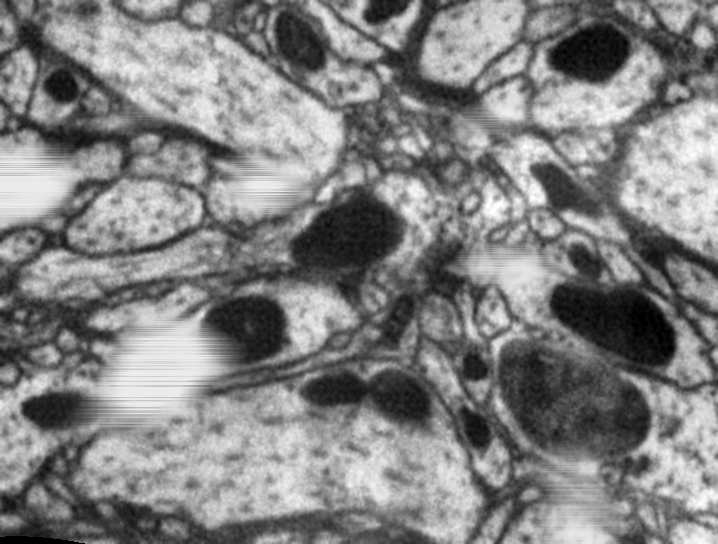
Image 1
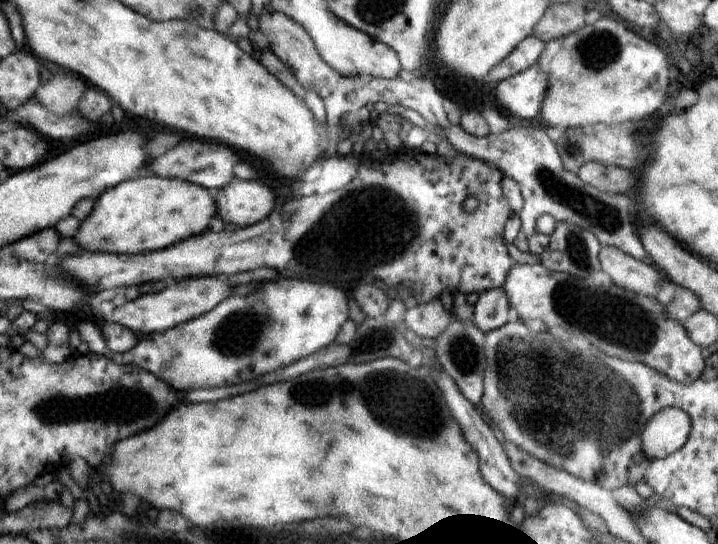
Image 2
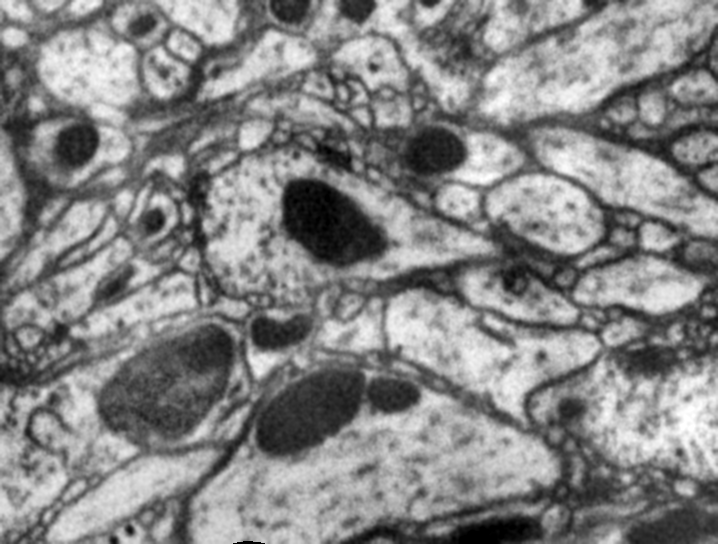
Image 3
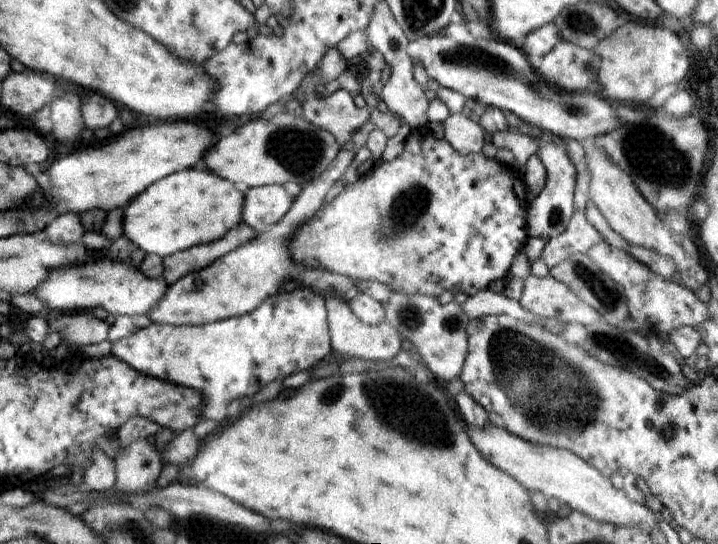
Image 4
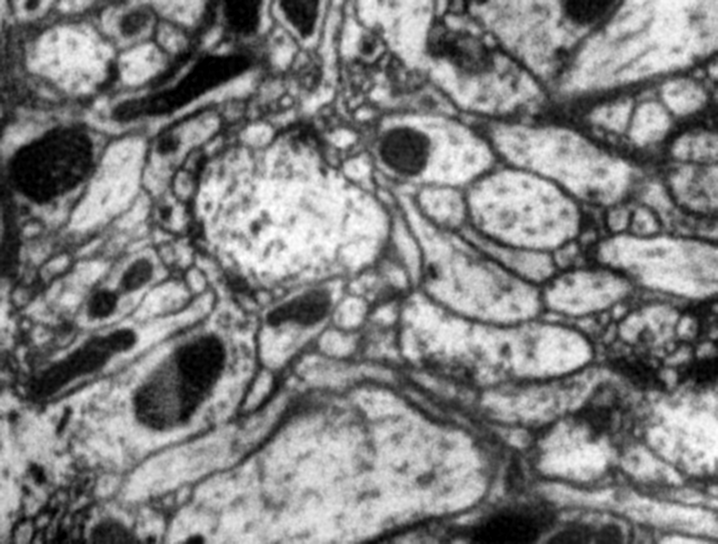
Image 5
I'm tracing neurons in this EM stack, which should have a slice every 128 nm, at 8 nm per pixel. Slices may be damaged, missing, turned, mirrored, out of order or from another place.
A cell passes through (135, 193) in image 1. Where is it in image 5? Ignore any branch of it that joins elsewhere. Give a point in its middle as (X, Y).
(516, 208)

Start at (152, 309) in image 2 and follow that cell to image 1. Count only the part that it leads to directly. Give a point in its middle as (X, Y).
(145, 314)

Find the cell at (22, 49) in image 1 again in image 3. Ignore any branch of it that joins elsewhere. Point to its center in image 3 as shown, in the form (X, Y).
(698, 88)

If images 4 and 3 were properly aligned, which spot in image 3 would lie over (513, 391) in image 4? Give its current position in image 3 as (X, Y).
(204, 391)

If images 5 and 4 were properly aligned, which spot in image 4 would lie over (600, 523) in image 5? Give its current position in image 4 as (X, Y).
(117, 523)

